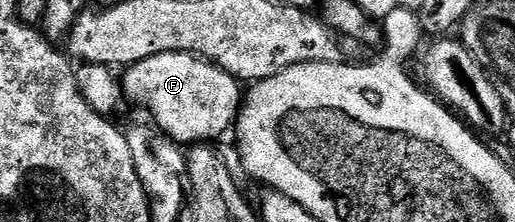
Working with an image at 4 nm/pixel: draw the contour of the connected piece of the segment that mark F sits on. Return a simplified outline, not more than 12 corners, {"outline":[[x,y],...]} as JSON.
{"outline":[[163,52],[124,71],[123,94],[178,144],[230,133],[243,86]]}

